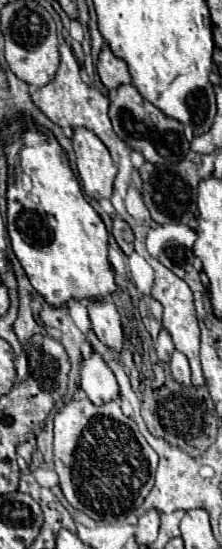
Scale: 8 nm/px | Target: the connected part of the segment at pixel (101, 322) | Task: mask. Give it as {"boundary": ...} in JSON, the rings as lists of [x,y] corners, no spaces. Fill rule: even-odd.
{"boundary":[[[88,302],[88,314],[92,322],[92,330],[96,332],[98,340],[104,342],[110,350],[120,352],[122,350],[122,326],[120,326],[120,314],[114,306],[114,302]]]}

